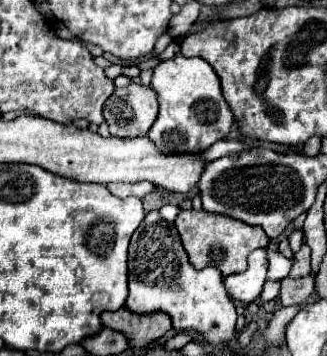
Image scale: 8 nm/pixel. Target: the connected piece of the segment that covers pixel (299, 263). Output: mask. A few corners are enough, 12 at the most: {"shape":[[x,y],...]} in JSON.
{"shape":[[307,243],[293,257],[291,277],[311,271],[311,249]]}

